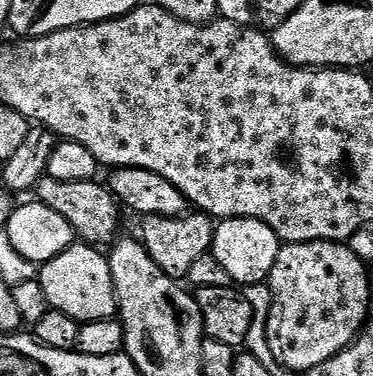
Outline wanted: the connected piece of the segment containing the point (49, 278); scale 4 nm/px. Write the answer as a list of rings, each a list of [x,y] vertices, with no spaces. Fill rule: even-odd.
[[[73,244],[54,260],[43,263],[38,270],[38,281],[46,300],[53,310],[66,312],[78,323],[117,317],[114,280],[111,279],[107,257],[91,244]],[[80,245],[80,246],[79,246]]]

